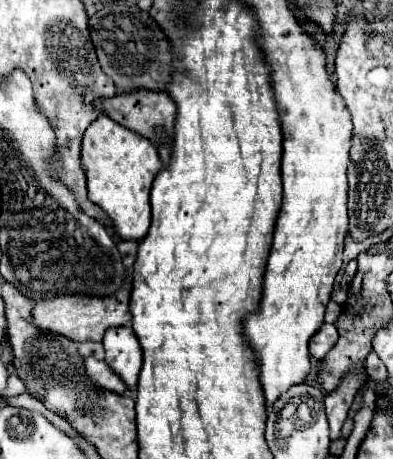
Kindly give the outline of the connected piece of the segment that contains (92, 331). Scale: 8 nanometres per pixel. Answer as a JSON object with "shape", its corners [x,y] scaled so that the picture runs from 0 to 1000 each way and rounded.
{"shape":[[[316,617],[316,625],[270,651],[254,647],[214,647],[214,643],[158,643],[122,656],[97,656],[81,673],[81,699],[102,721],[163,730],[193,747],[214,743],[260,743],[265,725],[285,712],[310,712],[331,704],[331,678],[326,678],[326,651],[331,651],[331,621]]]}

